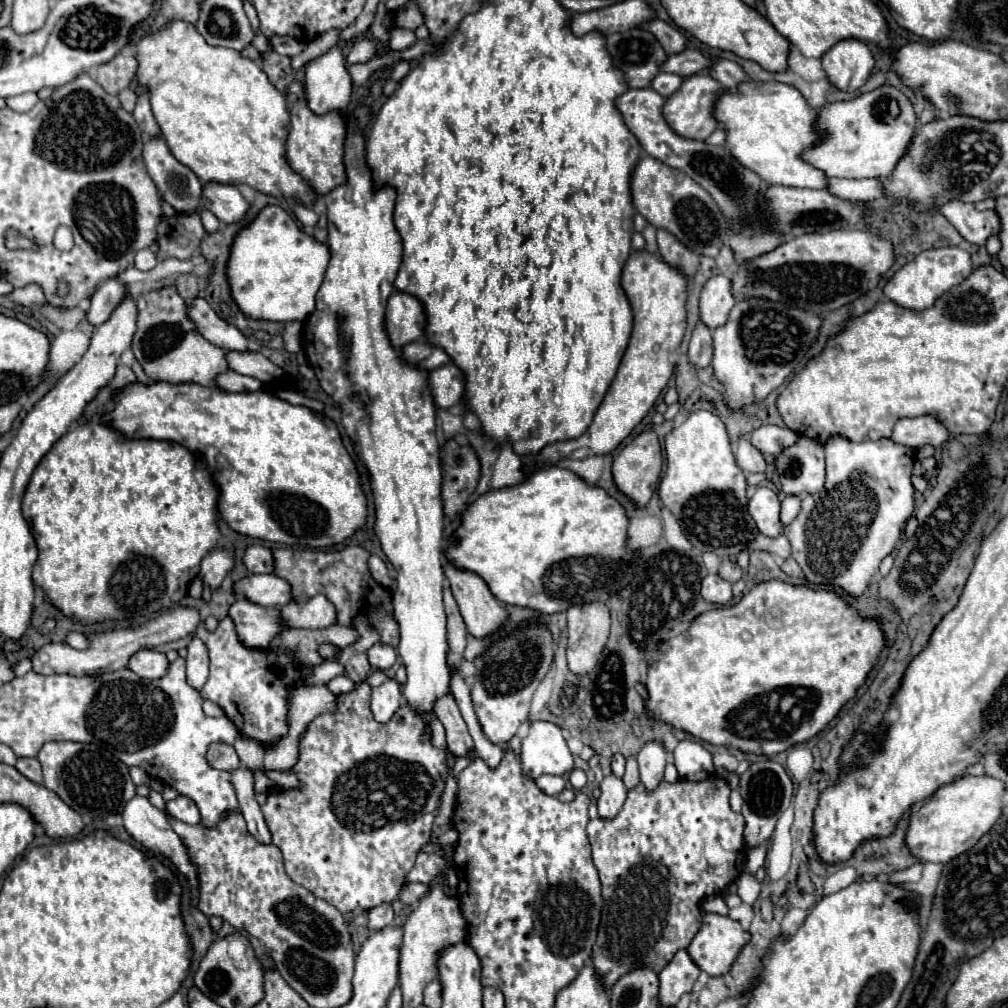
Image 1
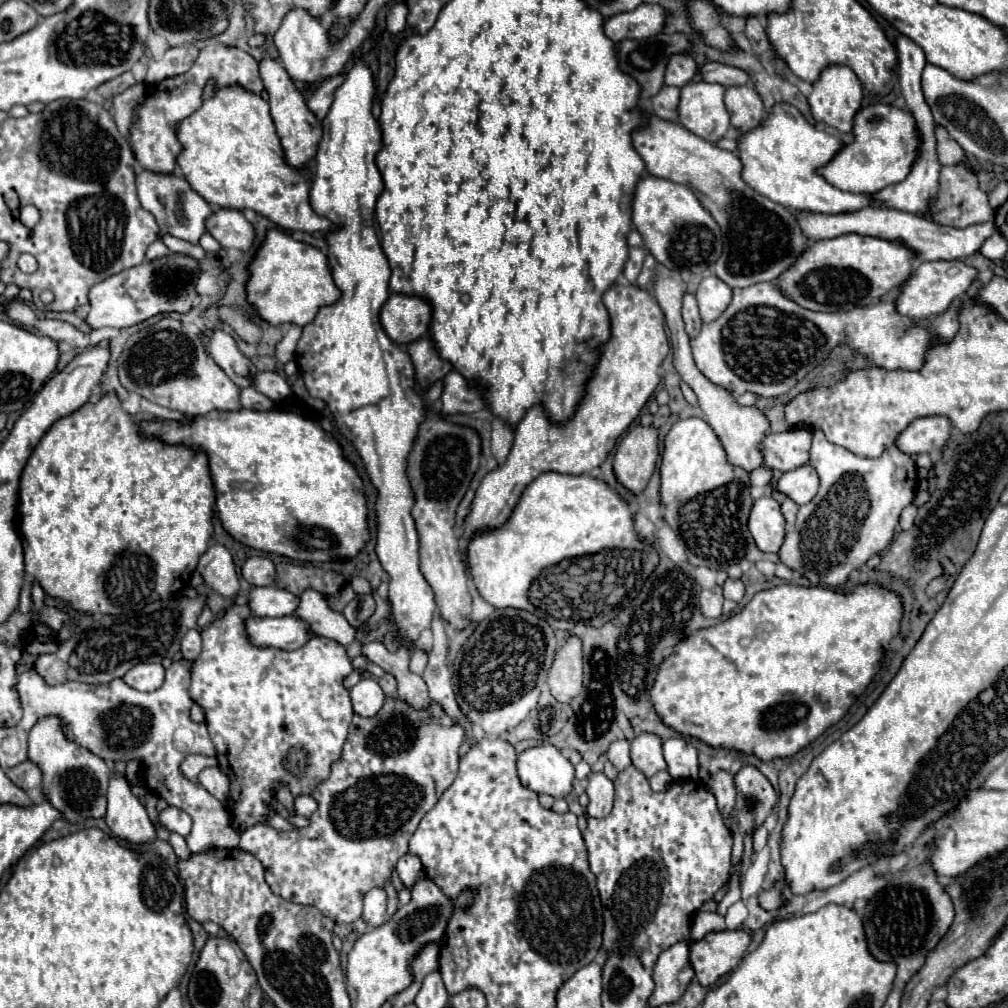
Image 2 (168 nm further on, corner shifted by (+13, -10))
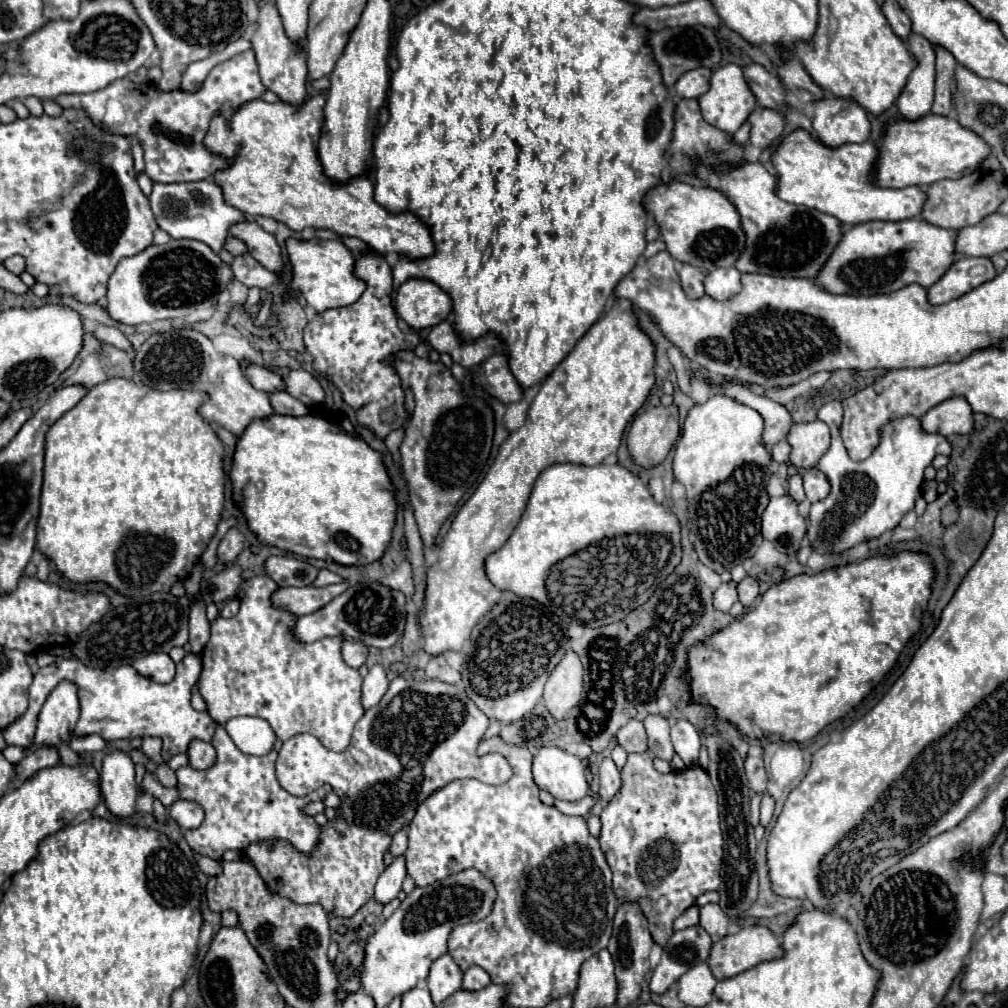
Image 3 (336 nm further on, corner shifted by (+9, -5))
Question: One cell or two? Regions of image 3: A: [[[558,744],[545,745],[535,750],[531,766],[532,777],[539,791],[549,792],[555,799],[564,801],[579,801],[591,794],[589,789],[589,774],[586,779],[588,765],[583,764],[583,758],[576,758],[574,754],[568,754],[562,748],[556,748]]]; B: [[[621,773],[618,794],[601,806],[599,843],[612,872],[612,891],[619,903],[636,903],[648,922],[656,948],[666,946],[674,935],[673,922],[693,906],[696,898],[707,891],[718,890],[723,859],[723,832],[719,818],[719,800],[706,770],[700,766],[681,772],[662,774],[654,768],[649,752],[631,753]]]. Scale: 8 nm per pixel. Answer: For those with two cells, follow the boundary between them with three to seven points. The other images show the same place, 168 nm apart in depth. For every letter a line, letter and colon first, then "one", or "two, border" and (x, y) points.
A: one
B: one

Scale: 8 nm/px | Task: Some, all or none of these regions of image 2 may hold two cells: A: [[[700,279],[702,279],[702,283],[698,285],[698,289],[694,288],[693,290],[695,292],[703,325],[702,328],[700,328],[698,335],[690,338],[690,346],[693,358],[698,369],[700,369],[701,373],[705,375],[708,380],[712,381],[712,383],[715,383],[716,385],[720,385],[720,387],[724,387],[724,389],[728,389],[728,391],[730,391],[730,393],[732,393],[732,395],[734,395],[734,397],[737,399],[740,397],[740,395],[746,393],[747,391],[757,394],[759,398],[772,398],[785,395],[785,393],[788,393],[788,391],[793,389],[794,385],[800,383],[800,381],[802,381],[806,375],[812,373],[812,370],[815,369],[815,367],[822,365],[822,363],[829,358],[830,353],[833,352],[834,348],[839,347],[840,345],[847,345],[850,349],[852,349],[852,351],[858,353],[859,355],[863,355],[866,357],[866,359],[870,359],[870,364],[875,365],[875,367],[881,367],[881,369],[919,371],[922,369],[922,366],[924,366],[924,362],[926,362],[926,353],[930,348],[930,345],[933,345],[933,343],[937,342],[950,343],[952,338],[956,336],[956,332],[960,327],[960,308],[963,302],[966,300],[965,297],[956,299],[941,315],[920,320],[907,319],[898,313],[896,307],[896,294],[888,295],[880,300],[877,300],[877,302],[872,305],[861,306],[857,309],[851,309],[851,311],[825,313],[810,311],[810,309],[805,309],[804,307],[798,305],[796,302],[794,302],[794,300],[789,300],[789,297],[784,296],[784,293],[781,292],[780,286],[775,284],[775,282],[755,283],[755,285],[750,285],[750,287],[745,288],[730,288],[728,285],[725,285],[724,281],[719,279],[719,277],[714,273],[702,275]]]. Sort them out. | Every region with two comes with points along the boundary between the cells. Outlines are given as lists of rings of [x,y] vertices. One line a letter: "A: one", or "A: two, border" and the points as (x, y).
A: two, border (733, 288), (731, 300), (725, 309), (715, 319), (703, 322)

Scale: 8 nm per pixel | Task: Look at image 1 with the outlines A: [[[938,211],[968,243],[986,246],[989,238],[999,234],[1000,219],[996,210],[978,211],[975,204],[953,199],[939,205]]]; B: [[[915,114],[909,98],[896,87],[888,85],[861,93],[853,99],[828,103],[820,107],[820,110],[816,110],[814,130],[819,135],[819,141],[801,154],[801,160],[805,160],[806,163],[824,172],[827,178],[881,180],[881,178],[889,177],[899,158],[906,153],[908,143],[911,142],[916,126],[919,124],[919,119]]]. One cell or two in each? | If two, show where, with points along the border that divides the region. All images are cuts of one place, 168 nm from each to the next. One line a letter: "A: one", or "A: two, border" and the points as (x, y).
A: one
B: one

